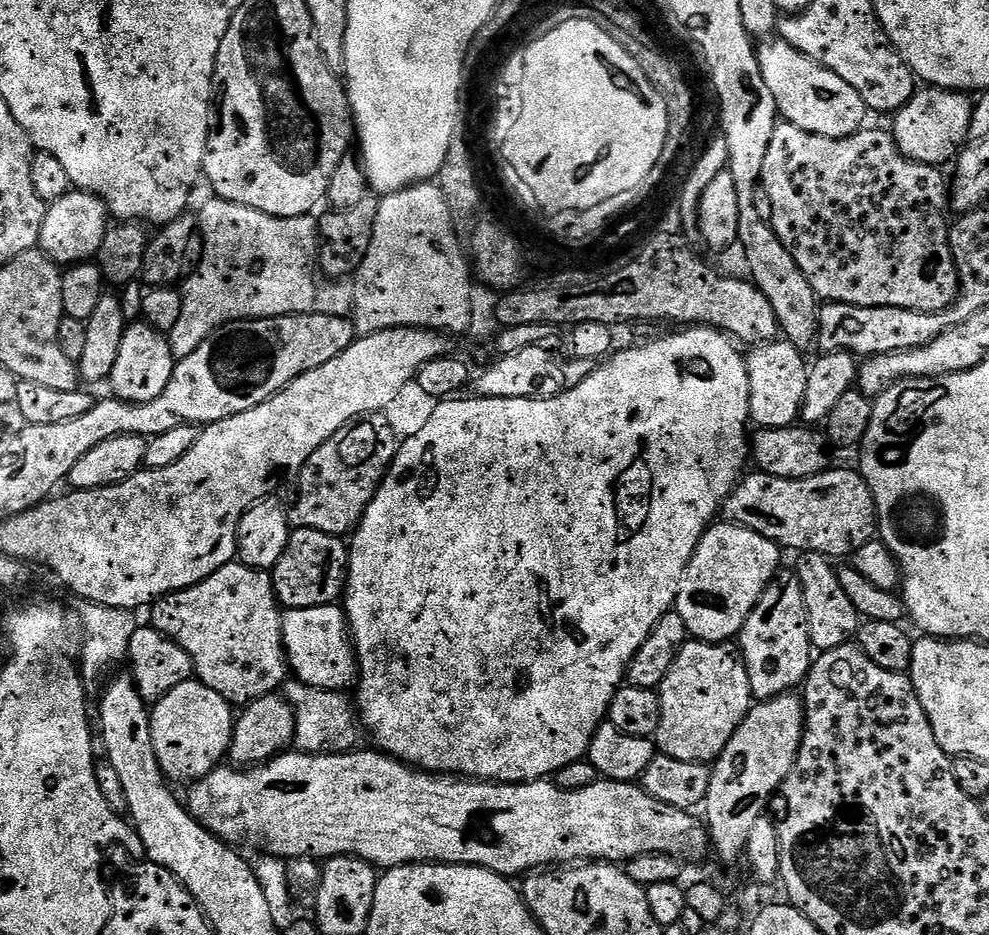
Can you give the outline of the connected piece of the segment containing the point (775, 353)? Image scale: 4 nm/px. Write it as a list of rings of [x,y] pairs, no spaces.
[[[777,338],[771,344],[758,344],[747,353],[748,361],[748,414],[751,423],[757,429],[791,428],[801,419],[808,381],[809,365],[804,364],[805,353],[783,338]]]

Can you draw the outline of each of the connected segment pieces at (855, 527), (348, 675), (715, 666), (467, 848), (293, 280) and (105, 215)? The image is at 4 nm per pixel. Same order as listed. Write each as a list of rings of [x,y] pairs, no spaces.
[[[832,466],[827,472],[801,480],[774,478],[759,470],[750,472],[728,495],[723,515],[728,515],[725,517],[731,523],[770,538],[781,549],[793,548],[796,554],[821,552],[829,558],[848,558],[877,535],[876,503],[859,471]]]
[[[339,603],[313,608],[289,608],[283,617],[284,651],[295,679],[327,692],[344,692],[357,683],[356,646],[352,642],[344,609]]]
[[[689,639],[682,646],[670,674],[658,689],[662,702],[662,722],[654,737],[663,755],[682,762],[711,765],[730,742],[734,730],[748,717],[754,697],[750,678],[739,651],[728,649],[727,643],[708,644]]]
[[[285,750],[280,753],[279,756],[274,756],[270,760],[264,761],[262,764],[255,766],[221,766],[215,768],[210,774],[206,774],[206,778],[195,781],[191,785],[192,788],[188,792],[188,800],[186,796],[186,807],[191,812],[192,817],[196,819],[200,825],[207,828],[209,832],[212,832],[215,836],[219,836],[221,840],[233,845],[240,846],[243,840],[249,840],[252,844],[257,844],[260,848],[265,848],[268,852],[273,852],[276,856],[288,856],[287,858],[331,858],[333,856],[357,856],[363,860],[368,860],[377,869],[387,870],[389,868],[400,868],[403,864],[468,864],[471,868],[485,868],[491,872],[497,872],[498,875],[505,878],[516,878],[521,874],[531,873],[533,870],[544,870],[549,866],[568,866],[573,862],[627,862],[638,858],[642,854],[663,854],[666,856],[675,856],[677,858],[685,858],[689,856],[692,860],[700,860],[707,852],[710,852],[710,837],[708,835],[707,827],[703,823],[700,824],[695,820],[691,811],[683,812],[678,810],[674,806],[666,806],[662,802],[658,802],[658,798],[650,798],[650,794],[646,794],[643,787],[637,786],[632,782],[625,782],[622,780],[605,780],[603,778],[597,780],[594,786],[586,786],[586,790],[574,790],[573,792],[567,792],[559,788],[555,782],[549,782],[547,779],[532,780],[529,784],[498,784],[490,780],[477,780],[475,778],[461,778],[456,774],[437,774],[435,772],[426,772],[418,768],[413,768],[412,765],[404,763],[403,760],[396,759],[395,756],[389,756],[379,750],[371,750],[372,752],[360,752],[361,750],[353,750],[351,752],[302,752],[299,750]]]
[[[211,198],[198,213],[198,228],[204,231],[204,253],[196,273],[182,284],[182,318],[170,333],[172,352],[177,358],[194,354],[210,333],[235,320],[261,320],[267,316],[295,316],[297,312],[315,312],[318,272],[318,224],[311,215],[278,218],[219,198]]]
[[[73,190],[67,192],[58,202],[47,205],[39,249],[61,266],[71,266],[91,261],[102,246],[110,227],[110,213],[92,192]]]

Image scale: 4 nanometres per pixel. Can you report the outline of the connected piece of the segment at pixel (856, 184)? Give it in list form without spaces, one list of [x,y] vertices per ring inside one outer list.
[[[787,122],[777,123],[774,134],[770,138],[770,147],[766,149],[766,162],[762,162],[760,184],[762,192],[768,196],[773,207],[771,226],[778,234],[782,246],[790,250],[790,258],[798,262],[798,270],[806,274],[810,286],[821,301],[833,304],[849,304],[850,306],[866,306],[867,308],[905,308],[915,312],[937,312],[952,305],[952,301],[960,295],[960,274],[956,260],[952,256],[952,248],[948,244],[950,220],[944,215],[950,212],[950,184],[939,167],[911,160],[898,150],[896,140],[891,131],[864,126],[859,132],[844,138],[822,137],[809,130],[802,130]]]

